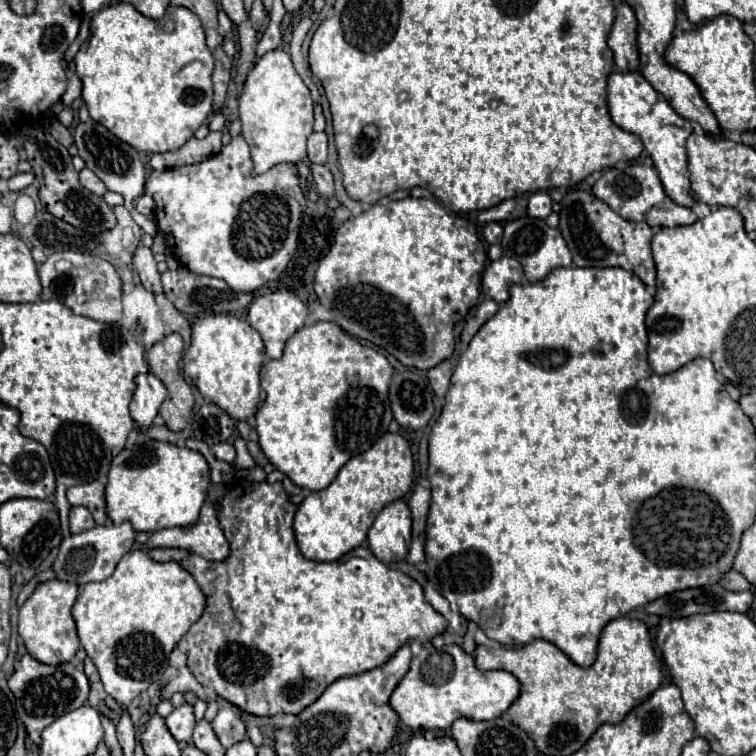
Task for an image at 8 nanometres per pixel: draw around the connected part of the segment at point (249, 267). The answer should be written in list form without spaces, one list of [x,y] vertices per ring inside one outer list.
[[[237,136],[237,138],[233,138],[227,146],[223,146],[223,150],[221,150],[219,154],[215,154],[215,156],[209,158],[209,160],[203,160],[203,162],[191,164],[191,166],[173,168],[173,170],[163,170],[163,172],[153,170],[151,176],[147,178],[147,184],[145,184],[147,194],[151,194],[153,200],[155,200],[155,222],[157,222],[157,226],[159,226],[159,234],[167,240],[169,248],[175,252],[175,256],[179,258],[179,262],[181,262],[185,268],[189,268],[193,274],[199,274],[199,276],[215,276],[215,278],[225,280],[225,282],[229,284],[229,288],[235,290],[235,292],[255,292],[255,290],[261,288],[263,284],[267,284],[267,282],[271,282],[271,280],[277,280],[277,278],[279,278],[279,274],[287,268],[287,264],[289,264],[289,260],[291,260],[291,256],[293,256],[293,252],[295,252],[295,248],[297,248],[299,224],[301,224],[301,206],[299,206],[299,202],[295,200],[293,192],[285,188],[287,184],[297,184],[297,180],[299,180],[295,166],[293,166],[293,164],[277,164],[277,166],[273,166],[269,172],[265,172],[265,174],[261,174],[261,176],[257,176],[257,178],[251,176],[251,168],[253,168],[253,162],[251,162],[251,156],[249,156],[249,146],[247,146],[247,142],[245,142],[241,136]]]

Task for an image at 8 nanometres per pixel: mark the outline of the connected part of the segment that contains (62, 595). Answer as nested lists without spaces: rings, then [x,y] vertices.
[[[53,578],[49,582],[41,582],[35,592],[27,598],[27,602],[19,610],[19,636],[25,640],[25,646],[33,658],[45,664],[61,664],[69,662],[79,644],[75,620],[71,616],[71,608],[77,600],[79,586],[75,582],[59,582]]]

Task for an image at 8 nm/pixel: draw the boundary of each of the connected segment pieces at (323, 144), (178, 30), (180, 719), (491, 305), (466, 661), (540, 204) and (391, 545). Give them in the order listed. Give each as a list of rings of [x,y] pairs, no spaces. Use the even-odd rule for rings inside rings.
[[[313,132],[307,142],[309,160],[315,164],[327,164],[327,134],[325,132]]]
[[[127,2],[109,4],[91,18],[91,38],[75,56],[77,76],[83,82],[83,100],[95,122],[139,152],[179,150],[207,120],[213,102],[213,54],[207,48],[199,18],[181,6],[169,6],[161,20],[145,18]]]
[[[181,704],[179,708],[175,708],[167,718],[167,728],[169,732],[175,736],[177,742],[185,740],[189,742],[191,740],[191,734],[193,734],[193,728],[195,728],[195,714],[193,714],[193,706],[191,704]]]
[[[483,300],[483,302],[475,308],[475,312],[467,318],[465,328],[463,328],[463,332],[461,332],[461,342],[469,342],[469,340],[475,336],[475,332],[477,332],[497,310],[499,310],[499,304],[497,304],[495,300]]]
[[[425,644],[421,654],[411,660],[411,668],[405,678],[393,690],[389,702],[399,718],[411,728],[439,728],[447,730],[457,718],[491,720],[499,718],[519,698],[521,684],[507,670],[479,670],[475,658],[461,646],[435,648]]]
[[[535,192],[531,198],[529,198],[529,214],[533,218],[547,218],[551,214],[551,198],[547,192]]]
[[[395,500],[379,512],[369,528],[367,542],[371,552],[385,564],[407,558],[411,546],[411,510],[405,500]]]

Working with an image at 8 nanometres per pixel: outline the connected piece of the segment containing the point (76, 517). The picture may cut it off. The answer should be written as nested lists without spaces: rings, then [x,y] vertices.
[[[71,506],[69,510],[69,528],[73,534],[89,530],[91,526],[95,526],[95,520],[91,518],[91,512],[85,506]]]

